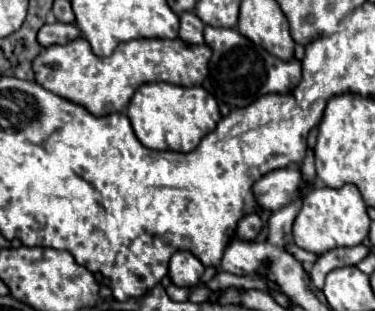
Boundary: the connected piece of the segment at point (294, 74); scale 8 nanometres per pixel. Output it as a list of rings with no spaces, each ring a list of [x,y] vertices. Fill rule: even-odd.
[[[207,25],[205,45],[209,45],[213,51],[209,59],[209,81],[213,95],[229,107],[247,107],[255,99],[269,93],[291,93],[301,81],[301,63],[297,59],[281,61],[279,57],[273,57],[263,47],[243,37],[237,29],[213,29]]]

